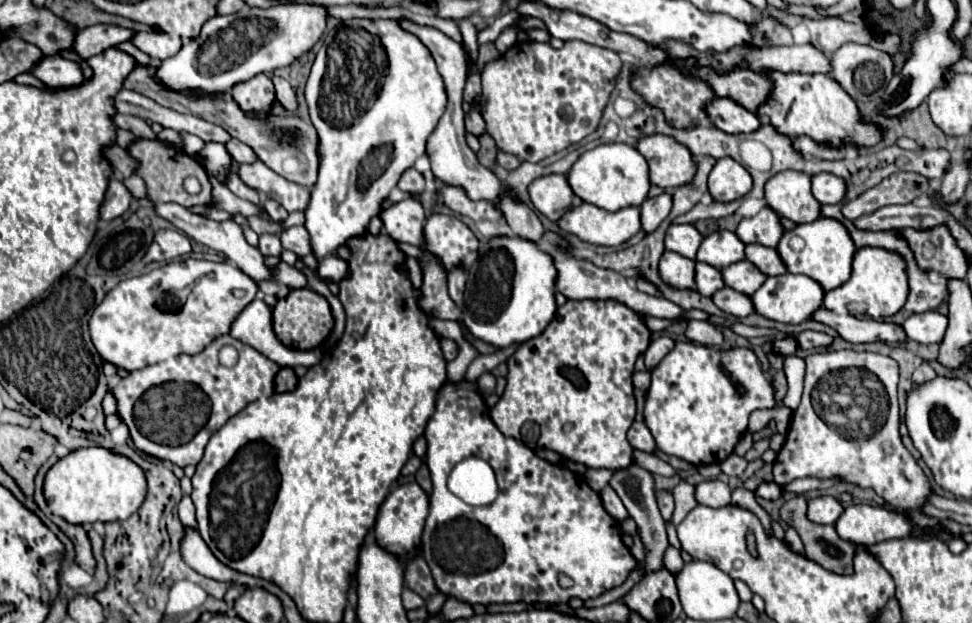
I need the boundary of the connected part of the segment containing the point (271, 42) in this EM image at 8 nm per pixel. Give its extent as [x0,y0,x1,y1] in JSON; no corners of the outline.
[154,4,324,98]

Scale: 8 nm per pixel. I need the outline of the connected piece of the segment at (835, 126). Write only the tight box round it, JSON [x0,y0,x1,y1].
[758,72,882,146]

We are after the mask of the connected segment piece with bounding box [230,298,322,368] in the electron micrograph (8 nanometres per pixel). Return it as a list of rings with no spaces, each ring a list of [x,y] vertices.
[[[254,298],[252,304],[248,304],[248,308],[244,308],[244,312],[240,312],[240,316],[236,316],[236,320],[232,322],[230,328],[230,336],[256,348],[258,352],[264,352],[264,356],[268,356],[272,362],[280,364],[280,366],[314,366],[320,362],[322,358],[322,350],[314,348],[314,350],[292,350],[286,348],[274,334],[272,330],[272,310],[270,306],[260,300]]]

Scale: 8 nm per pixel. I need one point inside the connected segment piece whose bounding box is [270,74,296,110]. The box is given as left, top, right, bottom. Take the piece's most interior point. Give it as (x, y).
(284, 93)

